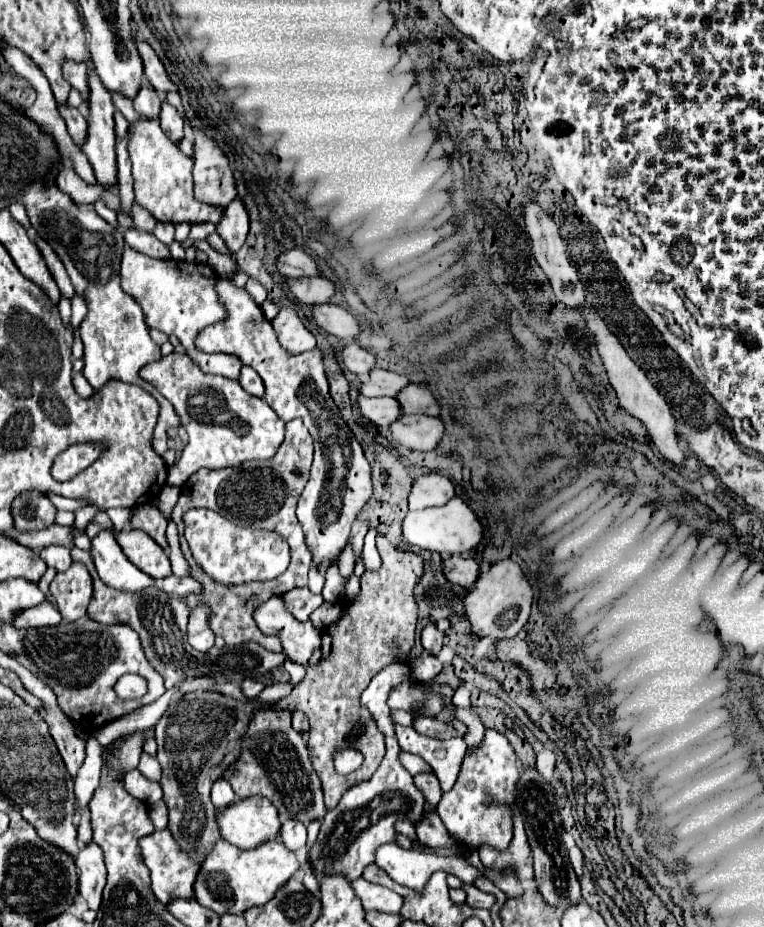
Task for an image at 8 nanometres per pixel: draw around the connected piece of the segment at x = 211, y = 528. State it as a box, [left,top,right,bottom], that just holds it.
[184,508,290,586]

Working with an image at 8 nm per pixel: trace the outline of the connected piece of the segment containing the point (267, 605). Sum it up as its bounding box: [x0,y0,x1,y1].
[256,598,320,664]

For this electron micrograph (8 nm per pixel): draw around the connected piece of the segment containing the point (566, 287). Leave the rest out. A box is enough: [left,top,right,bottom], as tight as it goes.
[522,200,584,308]

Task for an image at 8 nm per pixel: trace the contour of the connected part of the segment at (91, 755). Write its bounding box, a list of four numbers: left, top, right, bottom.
[76,736,102,808]

